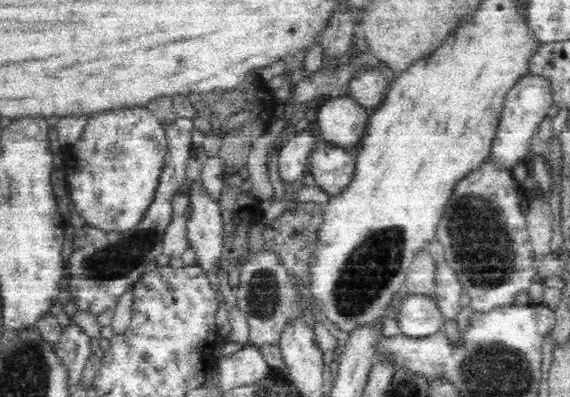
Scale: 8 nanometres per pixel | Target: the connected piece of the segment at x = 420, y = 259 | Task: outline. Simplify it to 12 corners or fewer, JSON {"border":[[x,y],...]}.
{"border":[[427,251],[409,272],[405,294],[435,301],[437,269]]}

